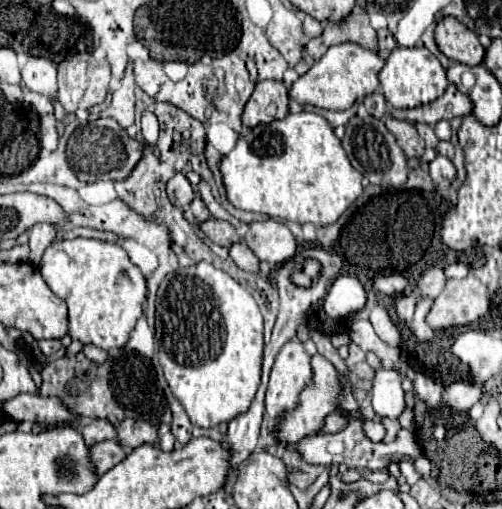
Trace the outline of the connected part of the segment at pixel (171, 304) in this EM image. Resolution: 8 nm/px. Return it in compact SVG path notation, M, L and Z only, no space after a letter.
M207 261L177 269L159 285L155 329L163 375L193 425L209 429L249 409L261 383L263 317L245 287Z

